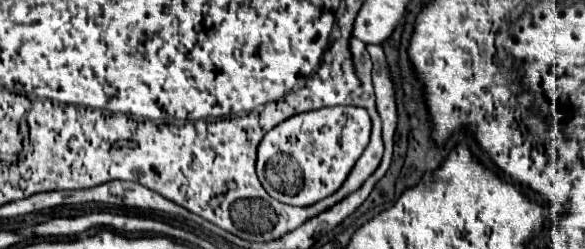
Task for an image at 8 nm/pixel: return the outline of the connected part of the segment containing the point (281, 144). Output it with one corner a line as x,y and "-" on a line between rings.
331,106
293,116
273,128
257,148
257,176
267,194
289,206
311,206
341,188
369,144
371,120
365,108

